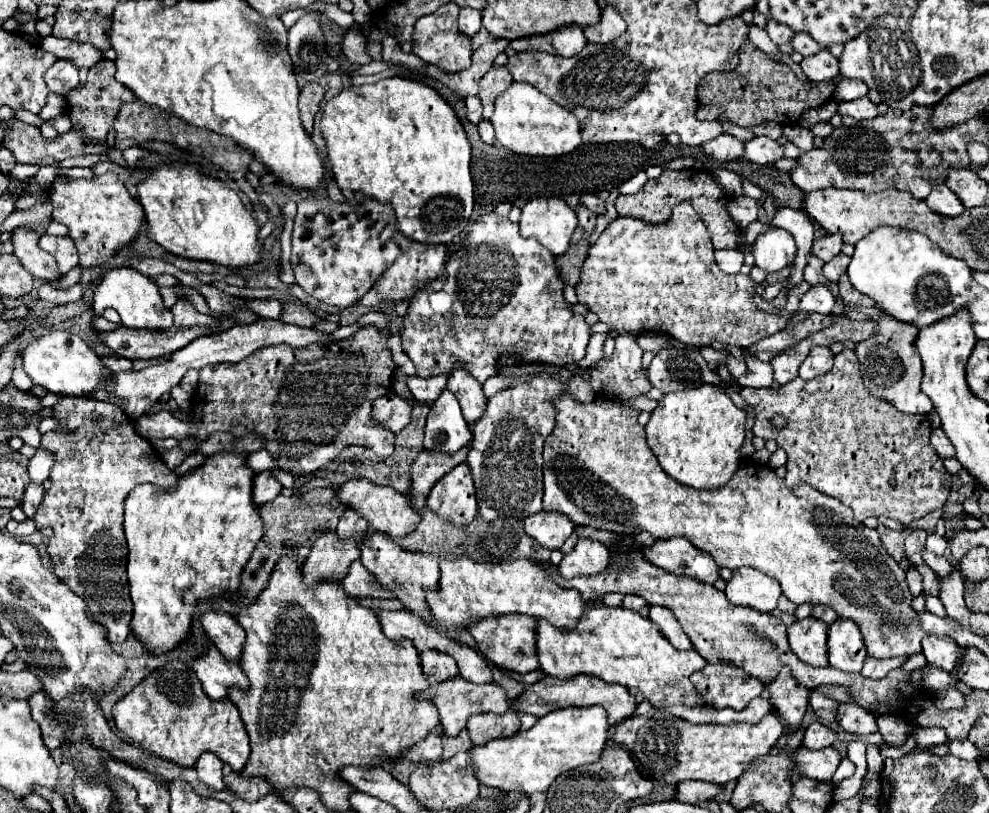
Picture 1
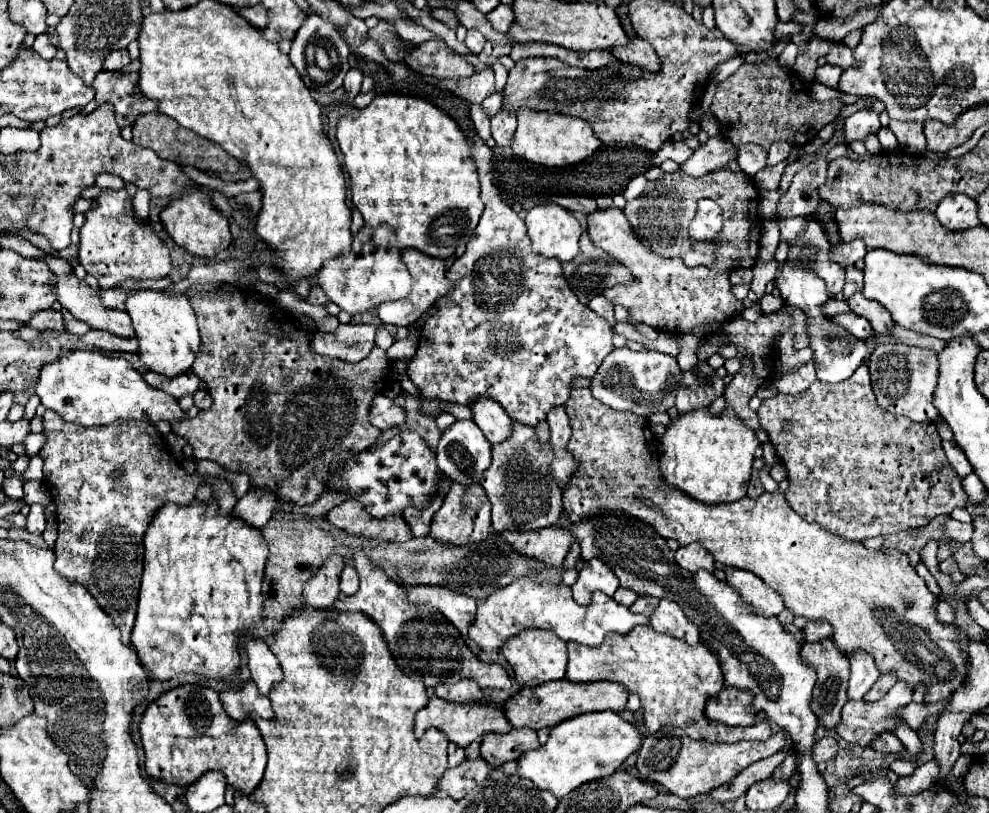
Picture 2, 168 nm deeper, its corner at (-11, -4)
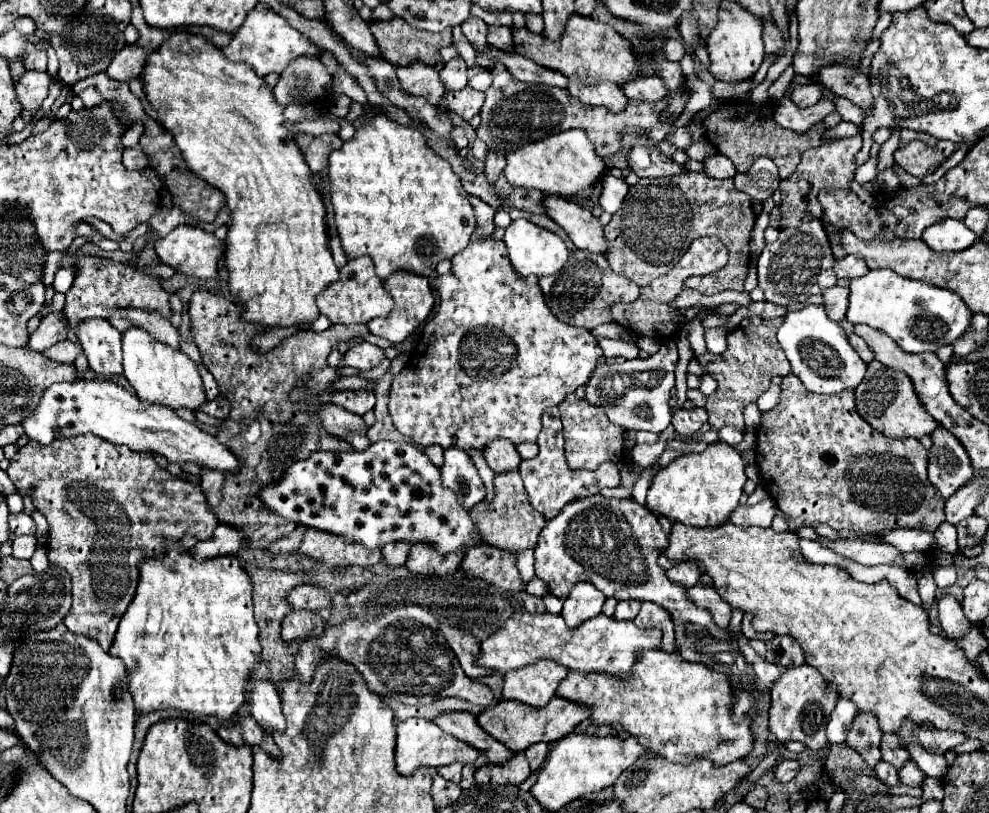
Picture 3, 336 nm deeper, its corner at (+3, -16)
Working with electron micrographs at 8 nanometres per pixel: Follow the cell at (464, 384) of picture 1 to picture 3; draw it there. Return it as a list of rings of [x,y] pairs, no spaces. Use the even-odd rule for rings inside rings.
[[[494,440],[494,444],[490,448],[486,448],[484,458],[486,458],[488,466],[498,474],[518,470],[520,462],[522,462],[514,444],[510,444],[508,440]]]

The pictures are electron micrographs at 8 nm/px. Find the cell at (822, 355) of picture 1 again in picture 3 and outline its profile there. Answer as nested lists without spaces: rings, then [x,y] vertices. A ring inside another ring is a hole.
[[[822,306],[788,312],[784,324],[778,328],[778,342],[792,364],[792,374],[796,374],[810,392],[840,394],[848,388],[856,388],[864,380],[866,362],[850,346],[840,324],[832,322]]]

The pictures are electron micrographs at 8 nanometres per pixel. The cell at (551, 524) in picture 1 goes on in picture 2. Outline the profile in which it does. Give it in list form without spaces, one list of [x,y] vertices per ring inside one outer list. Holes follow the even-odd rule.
[[[548,526],[530,532],[504,532],[502,536],[518,552],[544,560],[552,566],[562,566],[572,542],[576,540],[568,528],[560,526]]]

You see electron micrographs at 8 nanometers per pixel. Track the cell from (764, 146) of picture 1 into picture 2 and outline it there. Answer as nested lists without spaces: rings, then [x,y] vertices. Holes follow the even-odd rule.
[[[758,144],[738,146],[738,164],[742,172],[746,172],[748,176],[754,176],[758,170],[762,170],[766,166],[766,158],[768,158],[768,152]]]

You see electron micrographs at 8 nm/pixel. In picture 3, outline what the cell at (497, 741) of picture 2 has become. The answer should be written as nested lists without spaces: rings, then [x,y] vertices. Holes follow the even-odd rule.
[[[518,752],[512,760],[508,760],[504,766],[484,766],[480,768],[474,778],[478,784],[514,784],[520,786],[530,776],[530,766],[526,762],[524,752]]]

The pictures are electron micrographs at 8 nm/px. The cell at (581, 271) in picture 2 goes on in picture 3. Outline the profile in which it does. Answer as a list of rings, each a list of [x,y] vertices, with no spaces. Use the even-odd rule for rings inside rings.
[[[572,250],[566,268],[562,268],[558,276],[538,278],[538,286],[542,288],[546,306],[560,322],[586,330],[592,330],[598,324],[612,322],[610,308],[614,304],[628,304],[640,296],[638,284],[634,284],[624,276],[614,274],[602,254],[592,254],[586,250]]]

